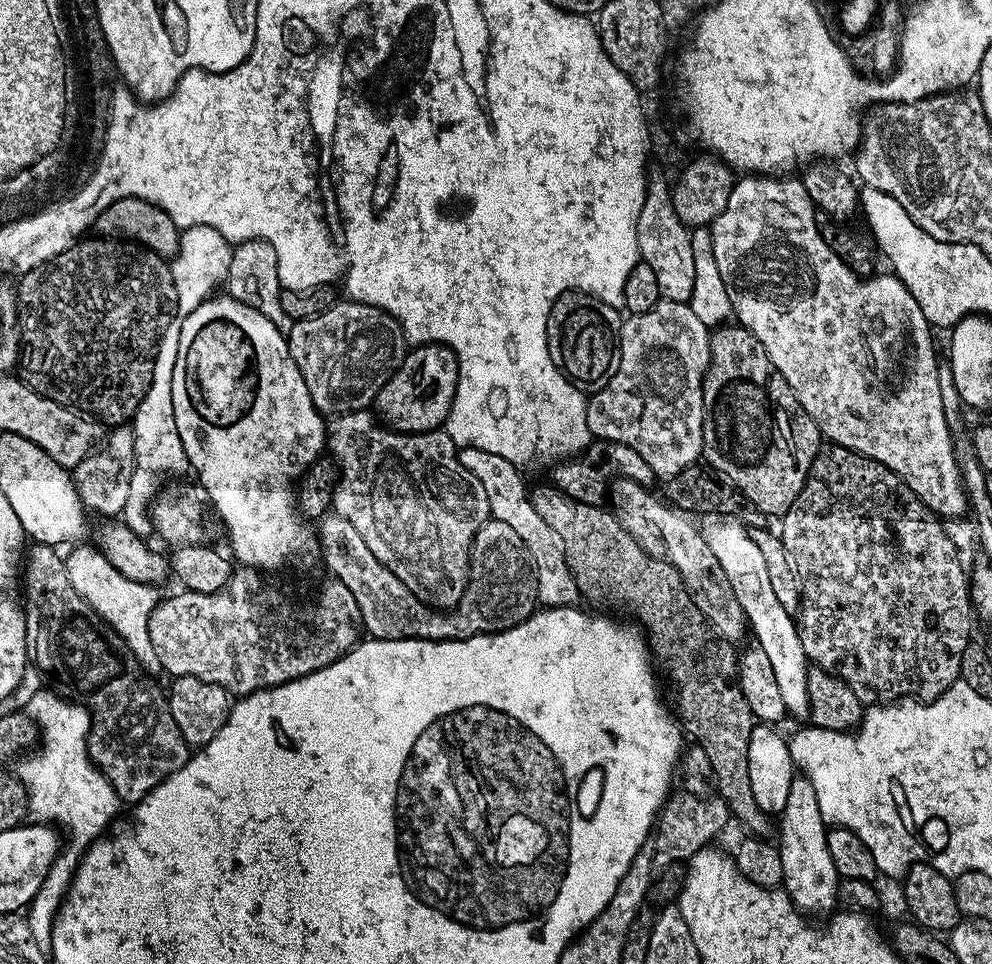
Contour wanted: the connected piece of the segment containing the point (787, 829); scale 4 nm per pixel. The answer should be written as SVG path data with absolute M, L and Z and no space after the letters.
M793 775L790 794L786 794L782 819L784 821L780 824L778 847L784 875L783 891L787 892L792 905L809 917L820 916L828 911L831 913L838 904L842 878L834 870L834 862L830 859L828 828L822 818L822 810L818 810L818 798L814 794L814 786L808 776Z

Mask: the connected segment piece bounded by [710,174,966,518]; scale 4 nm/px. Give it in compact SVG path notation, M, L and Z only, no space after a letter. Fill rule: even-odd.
M744 174L733 183L732 193L730 194L730 202L726 202L726 210L722 210L722 214L718 214L718 218L710 225L712 234L712 245L714 246L714 262L718 262L718 274L722 274L722 282L726 282L726 294L730 294L730 302L732 303L732 311L735 319L738 321L739 327L747 328L750 334L754 334L754 338L758 338L758 342L762 342L762 346L766 350L766 354L770 358L770 362L774 362L774 366L782 374L782 378L786 378L786 382L790 386L790 390L794 390L794 394L798 398L798 402L806 410L806 414L810 414L810 418L814 423L820 427L821 437L827 438L831 443L841 444L855 452L861 452L863 456L874 458L878 462L882 462L891 470L891 472L898 473L902 479L910 486L910 490L914 490L914 494L918 494L918 498L926 505L932 512L941 518L949 518L948 516L960 516L964 510L966 512L966 489L962 483L962 475L960 466L956 458L956 450L954 447L954 434L948 428L946 422L946 414L942 410L942 394L938 386L938 370L940 364L936 360L936 348L932 345L932 332L926 314L922 314L922 306L918 306L918 302L914 302L914 294L910 294L910 290L906 290L903 282L894 274L887 274L888 276L879 276L873 274L867 278L854 274L854 270L850 270L850 266L846 266L846 262L842 262L842 258L838 258L838 254L834 254L834 250L830 250L830 246L826 246L826 242L818 234L818 226L816 225L817 209L814 207L811 198L809 198L801 181L794 178L781 178L776 174ZM904 356L904 380L888 380L896 372L896 367L900 364L900 359Z

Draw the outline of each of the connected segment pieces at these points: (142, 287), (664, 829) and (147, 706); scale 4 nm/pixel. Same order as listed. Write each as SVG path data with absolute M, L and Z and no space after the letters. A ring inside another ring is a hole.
M81 238L77 240L62 254L58 254L52 260L38 265L34 270L25 272L19 277L20 285L17 283L14 288L16 293L16 319L20 325L18 375L25 384L29 384L38 394L42 394L59 404L66 404L69 408L74 408L81 414L87 414L101 425L124 426L136 415L138 406L152 381L154 362L160 349L160 340L166 334L166 330L173 327L178 316L172 265L165 257L154 254L148 248L142 248L138 244L125 242L119 238L88 239Z
M683 790L673 791L658 813L658 831L654 836L652 850L653 869L663 870L671 864L691 860L701 848L707 848L715 841L712 839L727 826L728 820L730 821L730 813L724 800L695 796Z
M33 543L22 560L22 607L29 625L35 626L30 640L34 660L69 692L64 691L73 701L87 707L91 713L88 757L109 780L121 802L135 806L154 786L188 761L190 746L182 738L170 714L165 693L147 684L130 665L124 664L123 658L108 645L107 638L92 625L89 604L72 589L64 565L65 557L56 552L59 551L51 544Z

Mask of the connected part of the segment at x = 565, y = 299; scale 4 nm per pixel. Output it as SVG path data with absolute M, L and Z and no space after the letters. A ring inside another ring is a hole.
M564 292L548 315L548 349L552 364L575 388L591 394L606 386L618 370L621 313L588 292Z

